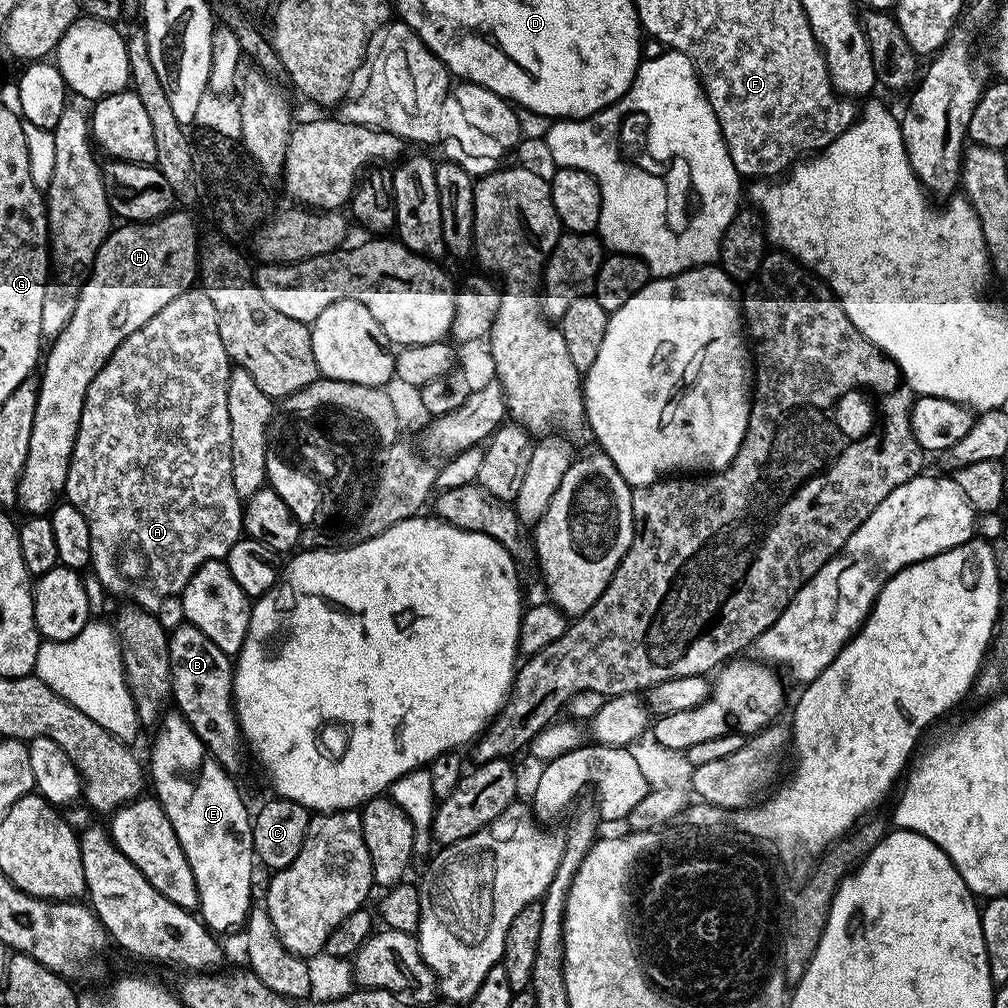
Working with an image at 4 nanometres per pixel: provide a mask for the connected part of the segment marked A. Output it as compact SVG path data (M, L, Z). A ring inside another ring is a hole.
M189 290L183 292L178 298L174 298L170 302L170 306L162 306L162 310L158 310L158 314L154 314L154 318L150 318L150 322L146 322L146 326L142 326L142 330L134 330L134 334L130 334L130 338L126 338L122 342L122 346L118 346L118 350L114 350L114 354L106 362L106 366L102 366L102 370L98 370L98 374L94 378L94 382L90 382L90 390L86 390L86 402L82 406L82 418L78 426L78 434L74 442L74 450L72 451L72 461L70 462L70 470L66 478L66 486L63 490L63 495L66 497L67 503L72 504L82 514L82 518L86 518L86 522L90 526L90 550L92 552L112 552L110 558L110 566L106 566L106 580L101 580L104 591L111 594L113 597L125 596L125 601L139 604L140 607L149 610L155 610L160 607L160 604L166 598L171 596L180 596L184 588L190 582L192 575L196 573L197 568L201 568L208 560L224 560L236 543L242 539L244 530L244 510L242 507L242 498L234 490L234 478L230 478L230 410L226 406L226 390L228 389L228 374L230 371L230 361L223 349L221 335L218 334L218 312L214 308L213 302L206 298L206 294L201 290ZM180 320L188 320L198 326L198 336L206 336L206 340L210 340L210 354L204 356L204 352L182 352L180 356Z

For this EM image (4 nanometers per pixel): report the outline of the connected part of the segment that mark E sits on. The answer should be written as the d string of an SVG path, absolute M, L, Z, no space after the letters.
M179 711L165 712L159 728L155 729L152 740L152 753L146 756L146 768L150 773L150 788L153 788L154 799L162 806L166 818L170 818L170 826L174 826L174 834L178 834L178 842L182 846L182 854L190 862L190 870L194 870L194 882L198 886L198 915L204 921L204 927L213 933L221 934L236 924L243 925L247 919L252 901L252 816L250 808L244 805L240 792L229 772L223 768L213 756L204 749L202 738L194 734L190 722L180 715Z

